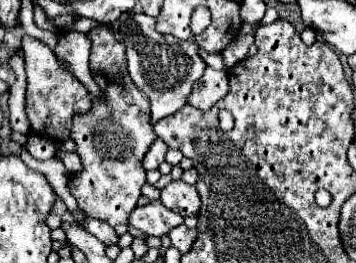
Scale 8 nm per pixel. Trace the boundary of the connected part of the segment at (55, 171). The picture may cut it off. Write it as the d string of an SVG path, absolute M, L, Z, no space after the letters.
M22 150L20 158L22 158L30 168L42 170L42 172L48 176L52 188L58 192L60 200L68 206L70 212L80 212L80 208L78 208L74 196L68 192L68 170L66 170L66 166L62 166L62 160L58 160L58 158L50 158L50 160L44 160L44 162L42 162L42 160L32 158L26 150Z

